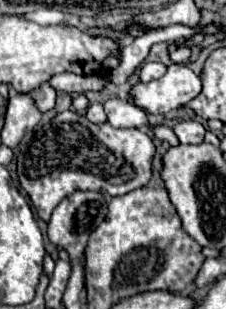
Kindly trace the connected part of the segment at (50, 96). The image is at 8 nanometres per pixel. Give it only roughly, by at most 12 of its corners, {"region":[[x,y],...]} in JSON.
{"region":[[46,81],[32,89],[36,107],[45,113],[55,107],[56,91]]}

